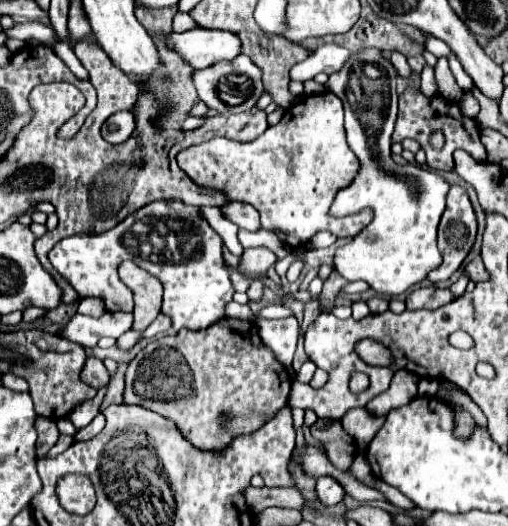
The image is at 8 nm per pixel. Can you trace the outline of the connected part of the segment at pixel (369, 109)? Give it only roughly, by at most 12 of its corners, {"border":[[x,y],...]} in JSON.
{"border":[[356,52],[326,90],[358,176],[329,214],[372,222],[336,272],[400,296],[442,264],[450,184],[392,160],[396,70]]}

